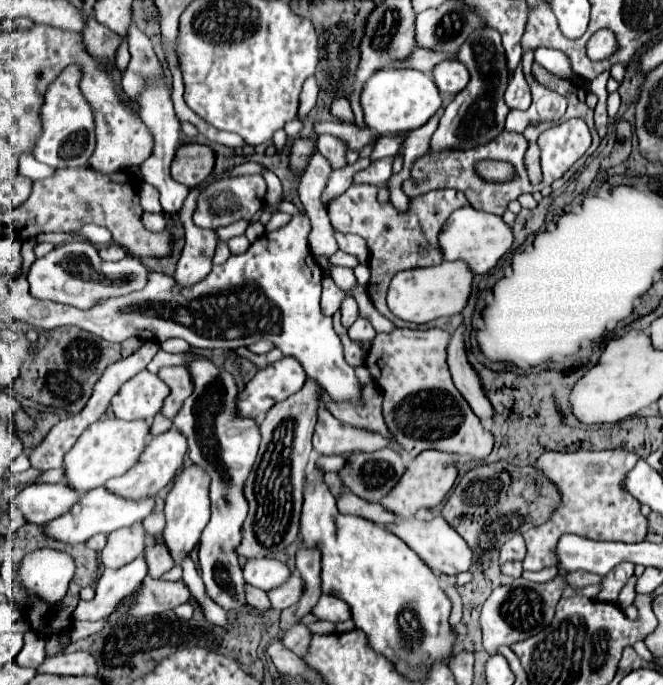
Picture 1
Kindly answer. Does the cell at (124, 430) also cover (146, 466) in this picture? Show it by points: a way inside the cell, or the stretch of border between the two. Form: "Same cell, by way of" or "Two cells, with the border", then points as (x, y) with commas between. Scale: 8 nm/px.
Two cells, with the border (105, 486), (109, 479), (124, 475), (137, 463), (150, 436)

